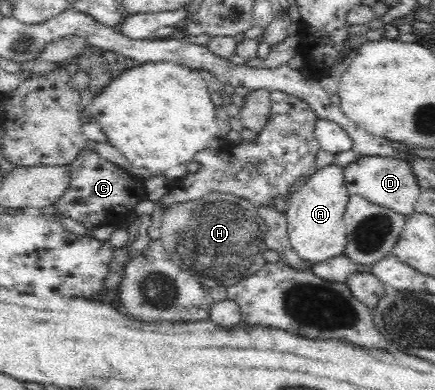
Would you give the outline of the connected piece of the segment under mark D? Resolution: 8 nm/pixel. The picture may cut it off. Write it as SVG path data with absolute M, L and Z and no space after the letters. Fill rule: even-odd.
M359 155L358 158L344 167L344 180L347 191L369 200L381 207L392 209L404 216L415 212L415 200L419 197L419 184L411 166L403 160L383 155Z

